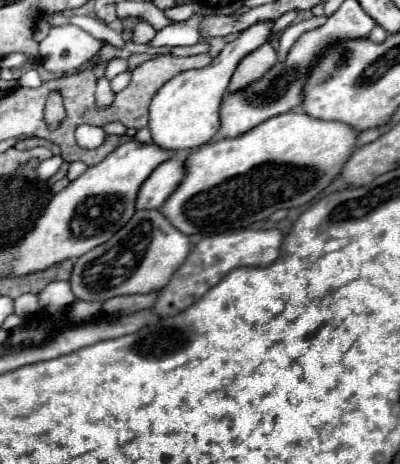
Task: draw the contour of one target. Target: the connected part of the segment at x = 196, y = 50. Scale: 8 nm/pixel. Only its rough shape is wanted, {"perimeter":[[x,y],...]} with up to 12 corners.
{"perimeter":[[199,41],[193,47],[173,47],[173,55],[199,55],[209,45]]}

